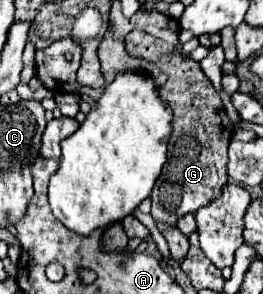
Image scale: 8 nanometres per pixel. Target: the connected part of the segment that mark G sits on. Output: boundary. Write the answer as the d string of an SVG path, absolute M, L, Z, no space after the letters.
M132 31L126 37L126 51L132 57L154 63L168 75L170 89L160 89L160 99L172 109L172 135L168 141L166 165L152 189L150 199L154 221L172 227L178 217L198 211L222 191L222 185L228 181L228 143L232 139L234 125L224 111L220 95L214 91L200 65L184 57L182 47L166 45L144 31Z

